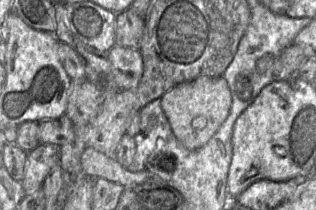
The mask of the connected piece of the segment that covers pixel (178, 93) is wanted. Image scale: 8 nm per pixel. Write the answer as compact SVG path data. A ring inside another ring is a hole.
M200 76L180 83L162 95L161 107L175 137L190 150L204 146L227 118L232 95L224 76Z

